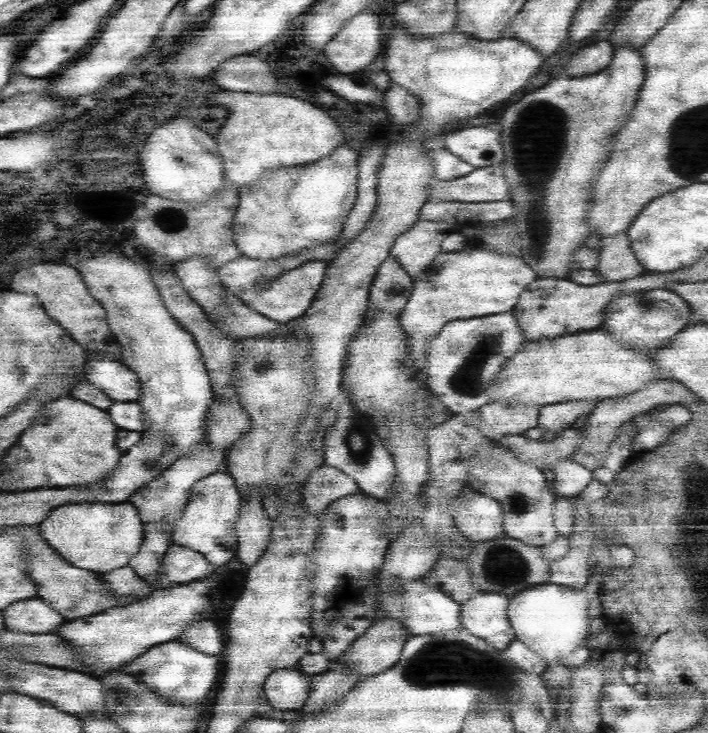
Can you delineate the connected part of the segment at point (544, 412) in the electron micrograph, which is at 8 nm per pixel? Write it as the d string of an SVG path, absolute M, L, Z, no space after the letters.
M574 400L574 402L562 402L562 404L550 404L540 408L538 428L542 432L564 432L568 430L582 414L588 414L596 408L598 400Z

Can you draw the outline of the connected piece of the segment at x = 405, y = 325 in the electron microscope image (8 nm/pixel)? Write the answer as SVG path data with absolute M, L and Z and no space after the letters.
M494 250L442 252L436 256L434 264L426 268L426 272L412 278L414 290L404 312L400 312L400 326L414 344L426 344L442 332L448 322L480 318L484 314L496 316L500 312L514 312L522 292L526 292L526 288L538 278L540 276L524 264L522 258L498 254Z

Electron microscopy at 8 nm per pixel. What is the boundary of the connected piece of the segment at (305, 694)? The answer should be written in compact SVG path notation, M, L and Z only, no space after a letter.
M298 668L276 670L268 676L264 692L270 704L278 710L302 710L312 692L310 682L312 680Z

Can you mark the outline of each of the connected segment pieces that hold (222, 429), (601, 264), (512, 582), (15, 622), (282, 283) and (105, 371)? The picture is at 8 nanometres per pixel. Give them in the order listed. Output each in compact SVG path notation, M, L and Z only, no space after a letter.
M214 396L214 402L206 418L206 432L208 432L206 440L214 444L214 448L220 448L228 454L234 442L244 434L248 434L250 428L252 428L250 418L238 402L224 402Z
M616 234L600 240L598 264L594 266L594 270L606 282L624 282L642 276L646 272L646 266L642 266L632 254L628 234Z
M494 538L488 542L476 542L476 548L468 560L470 560L472 582L478 584L480 590L500 592L510 598L516 596L516 592L530 588L532 584L550 584L550 578L552 578L548 570L550 562L546 562L540 556L540 550L516 538Z
M36 598L18 600L8 608L4 608L2 614L6 630L24 634L50 634L56 632L64 622L64 616L56 608Z
M320 260L318 262L308 262L308 264L300 266L300 268L294 268L294 270L286 272L286 274L282 274L280 278L268 282L266 286L248 288L244 292L242 300L248 304L248 308L252 308L252 310L256 310L256 312L280 322L280 324L282 322L296 322L296 318L304 316L310 310L316 294L322 288L322 282L326 278L328 268L330 268L330 262L320 262Z
M88 354L86 362L86 380L100 390L106 392L112 400L120 402L136 402L142 394L142 382L138 374L128 366L116 362L112 356L104 354Z

